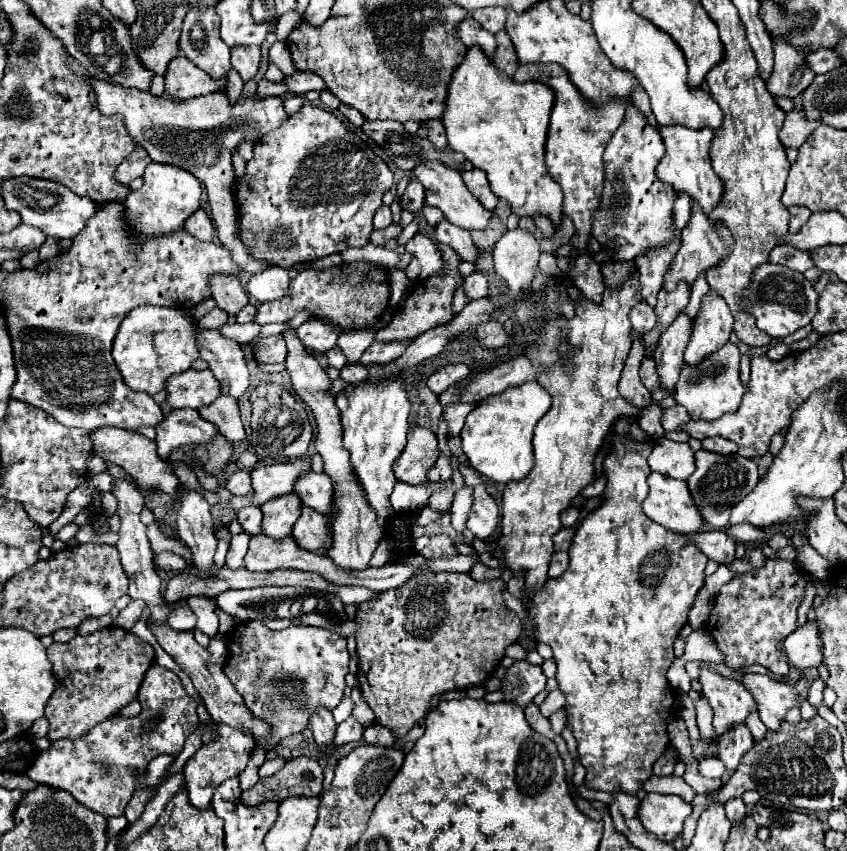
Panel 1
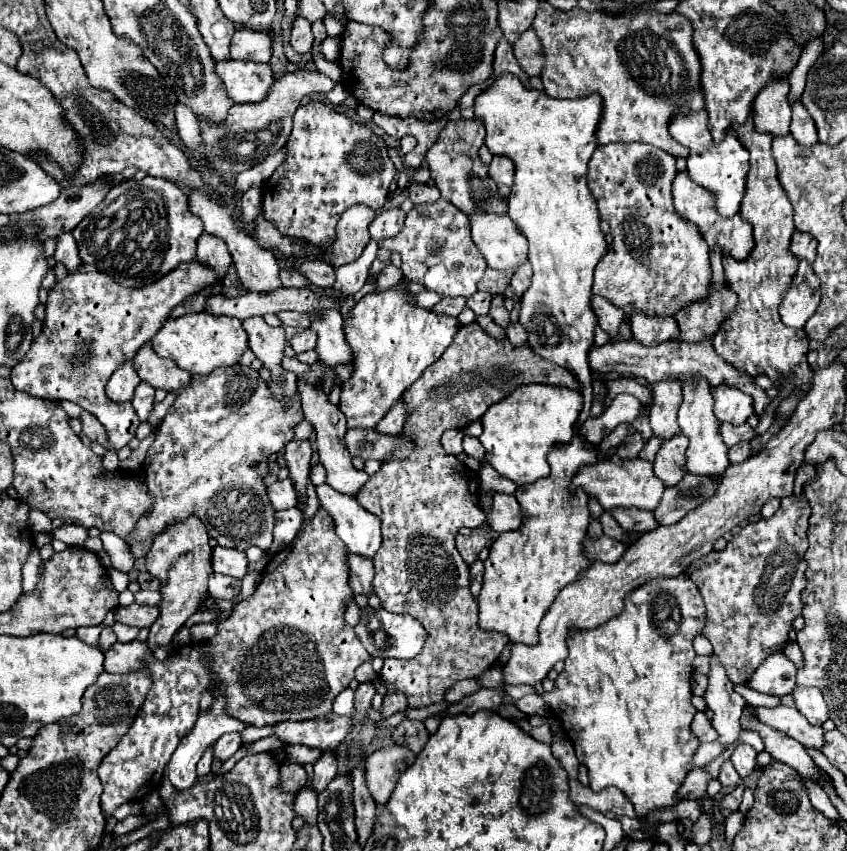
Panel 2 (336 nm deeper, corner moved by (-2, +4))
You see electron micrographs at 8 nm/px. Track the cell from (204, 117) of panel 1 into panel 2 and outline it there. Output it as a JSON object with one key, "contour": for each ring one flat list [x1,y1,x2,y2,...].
{"contour":[[304,68,298,72,290,72,274,82,266,100,258,104,234,104,224,122,206,124,204,120,198,118,204,138,204,150,196,154,204,156,210,168,214,168,220,174,240,174,250,166,256,166,258,162,262,162,262,158,274,154,286,144,292,130,292,116,304,96,310,96,312,92,318,90,330,92,332,88,334,88,334,80,320,74,318,70]]}

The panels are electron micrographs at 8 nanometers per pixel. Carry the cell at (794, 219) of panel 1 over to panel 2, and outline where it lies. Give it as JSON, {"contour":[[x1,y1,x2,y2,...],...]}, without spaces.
{"contour":[[794,232,792,236,792,244,790,244,790,252,798,258,798,260,806,260,806,262,814,262,816,258,816,242,810,234,806,232]]}

